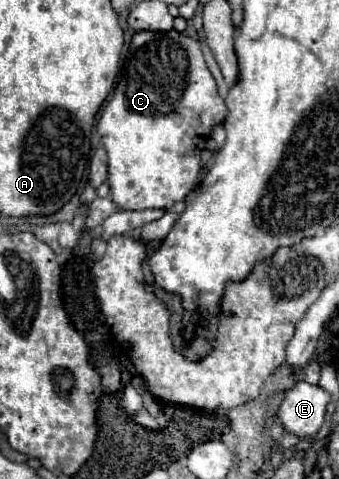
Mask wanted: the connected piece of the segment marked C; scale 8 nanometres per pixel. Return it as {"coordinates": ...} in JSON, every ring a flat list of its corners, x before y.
{"coordinates":[[139,31,133,35,123,67,117,75,117,87,111,99,105,103,97,133,107,151,109,165,109,187,113,201,125,211,137,209,171,209,181,201,197,183,201,151,209,137,211,127,225,123,227,107,225,99,217,93,217,83,205,63,201,45,197,39,177,33]]}

